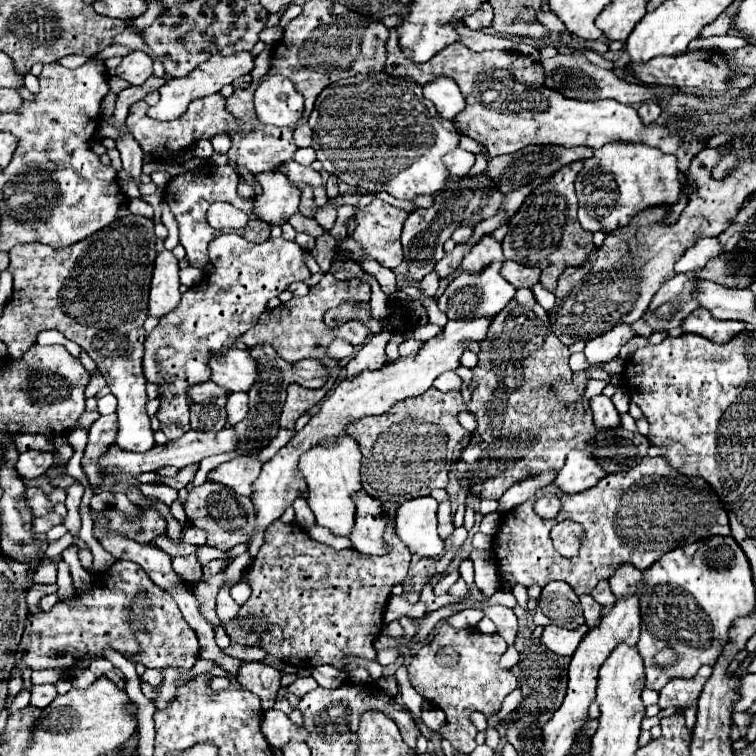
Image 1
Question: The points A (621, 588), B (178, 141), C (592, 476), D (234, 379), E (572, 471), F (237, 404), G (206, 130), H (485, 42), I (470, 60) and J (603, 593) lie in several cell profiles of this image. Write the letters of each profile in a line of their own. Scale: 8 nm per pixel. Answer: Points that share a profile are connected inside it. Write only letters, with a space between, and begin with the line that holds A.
A
B G
C E
D
F
H
I
J

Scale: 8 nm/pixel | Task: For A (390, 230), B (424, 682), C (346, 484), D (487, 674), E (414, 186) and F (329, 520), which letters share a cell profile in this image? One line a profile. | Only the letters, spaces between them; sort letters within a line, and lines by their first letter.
A
B D
C F
E

